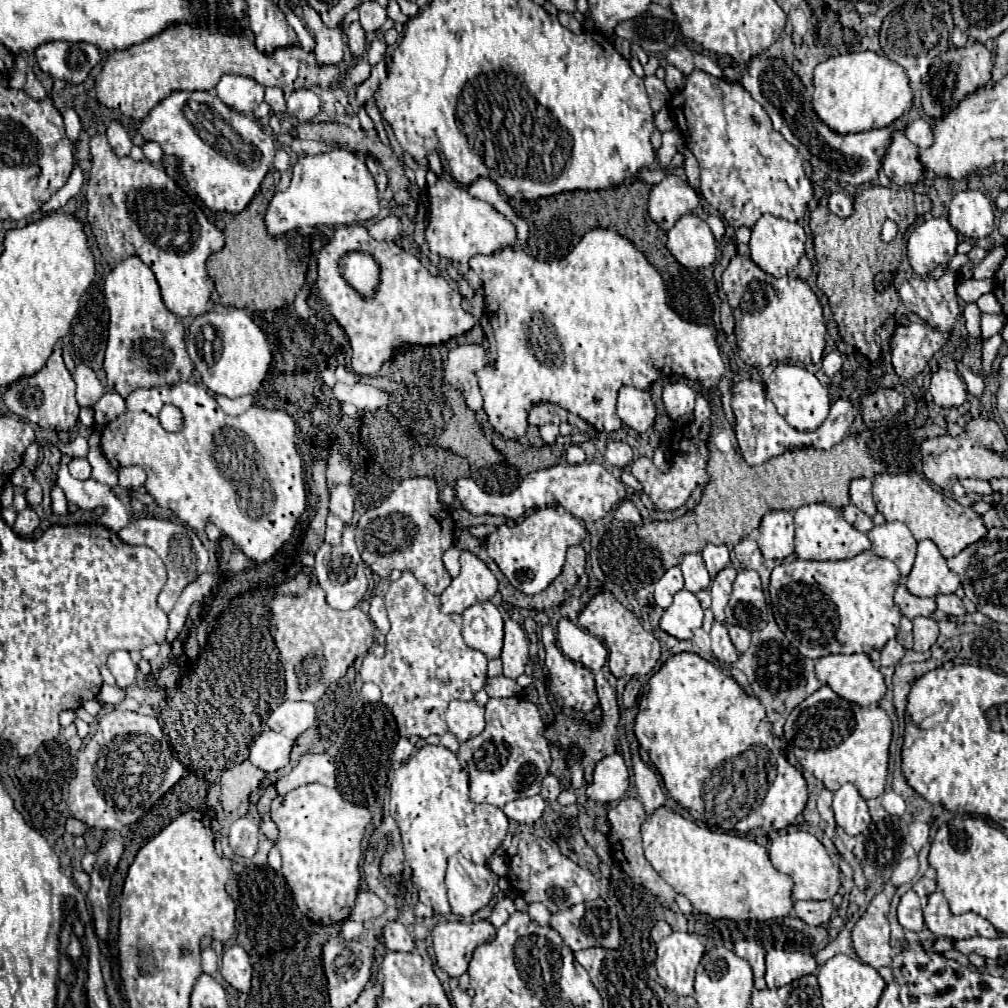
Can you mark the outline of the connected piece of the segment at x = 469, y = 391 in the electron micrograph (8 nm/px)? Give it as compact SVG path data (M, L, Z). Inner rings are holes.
M457 346L447 354L445 382L463 392L465 404L471 410L481 410L481 392L477 390L475 370L485 364L487 352L483 346Z

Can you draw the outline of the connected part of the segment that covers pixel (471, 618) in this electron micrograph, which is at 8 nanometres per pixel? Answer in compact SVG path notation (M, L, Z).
M487 600L463 612L463 638L469 648L483 652L489 660L499 658L503 648L503 616Z

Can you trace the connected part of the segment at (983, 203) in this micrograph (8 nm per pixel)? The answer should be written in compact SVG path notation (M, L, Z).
M965 190L955 194L949 206L951 226L967 238L985 238L993 230L993 210L989 200L979 190Z

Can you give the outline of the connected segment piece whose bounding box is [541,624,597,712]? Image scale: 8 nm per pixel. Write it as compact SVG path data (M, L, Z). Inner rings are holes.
M543 626L543 646L545 646L545 666L549 670L551 692L563 710L591 712L597 706L595 682L591 670L581 664L571 662L557 646L553 628Z

